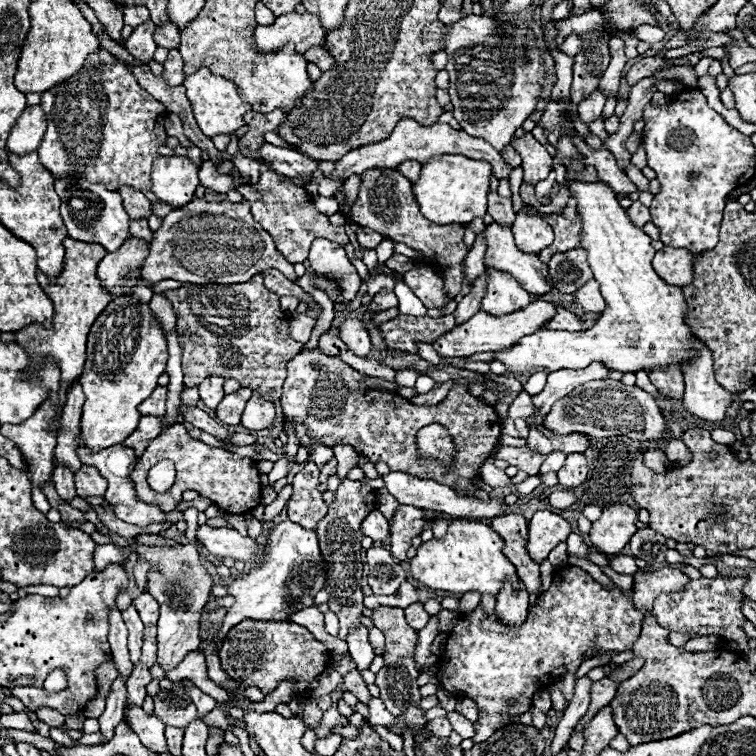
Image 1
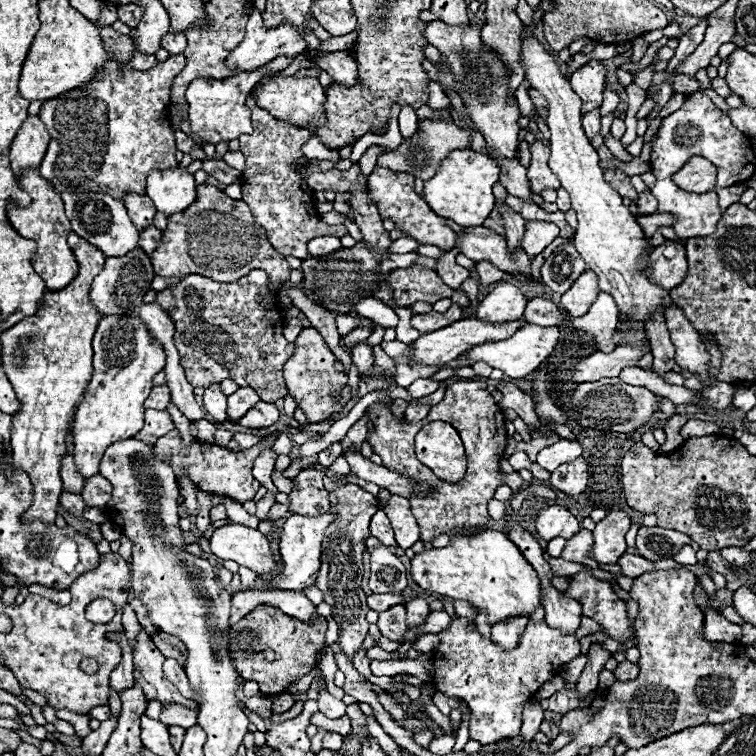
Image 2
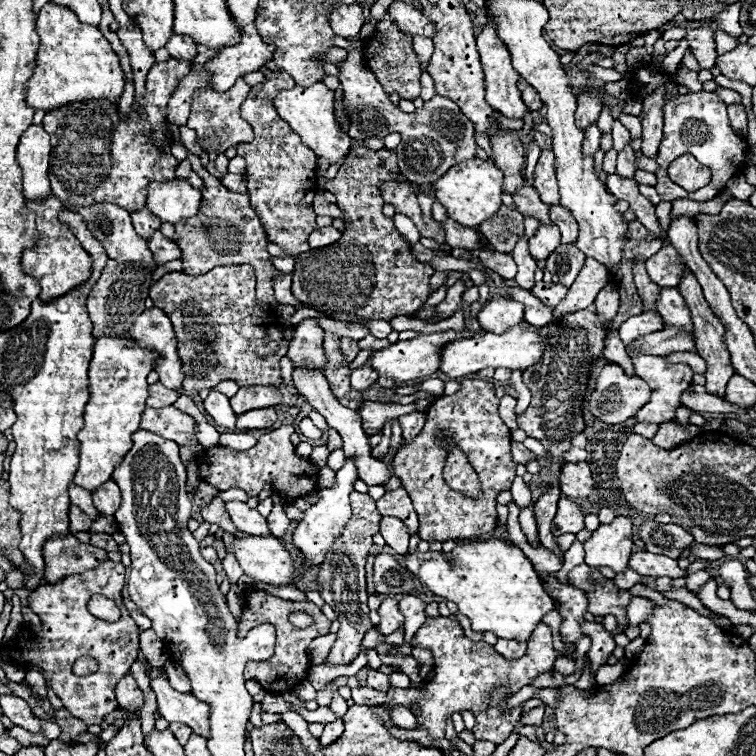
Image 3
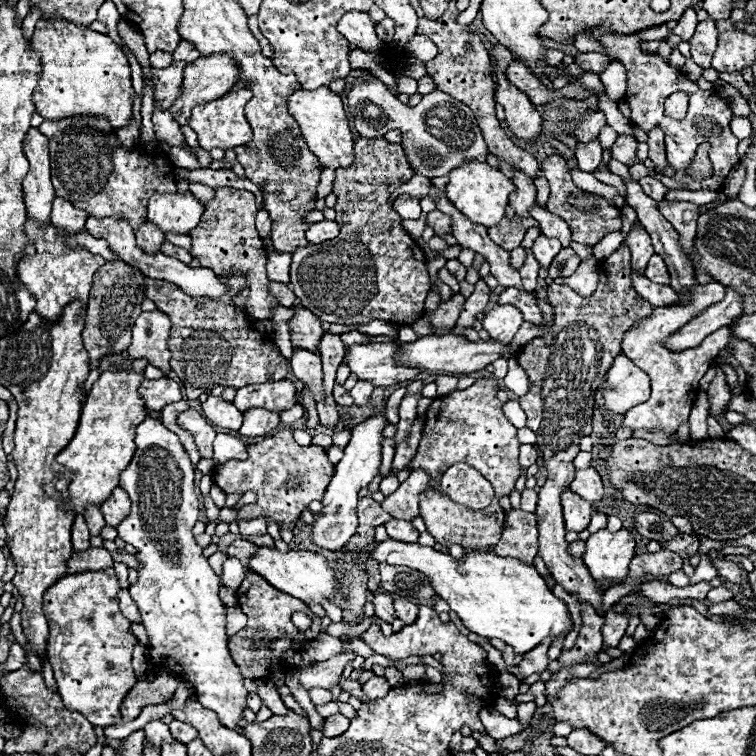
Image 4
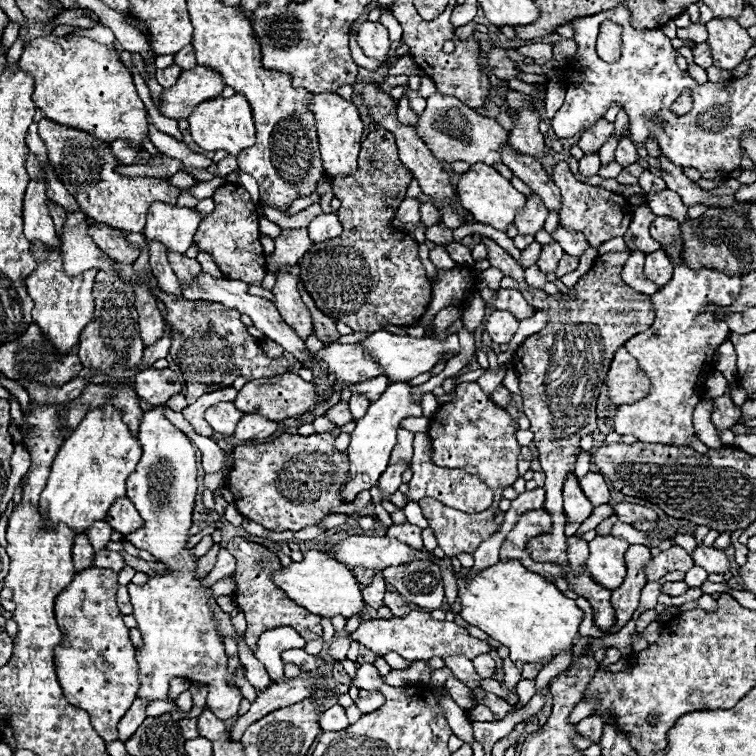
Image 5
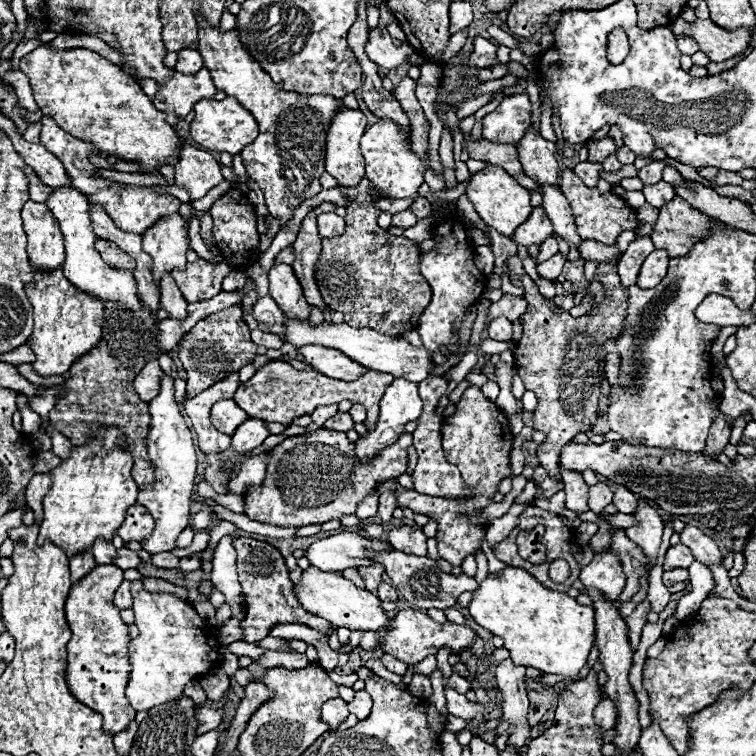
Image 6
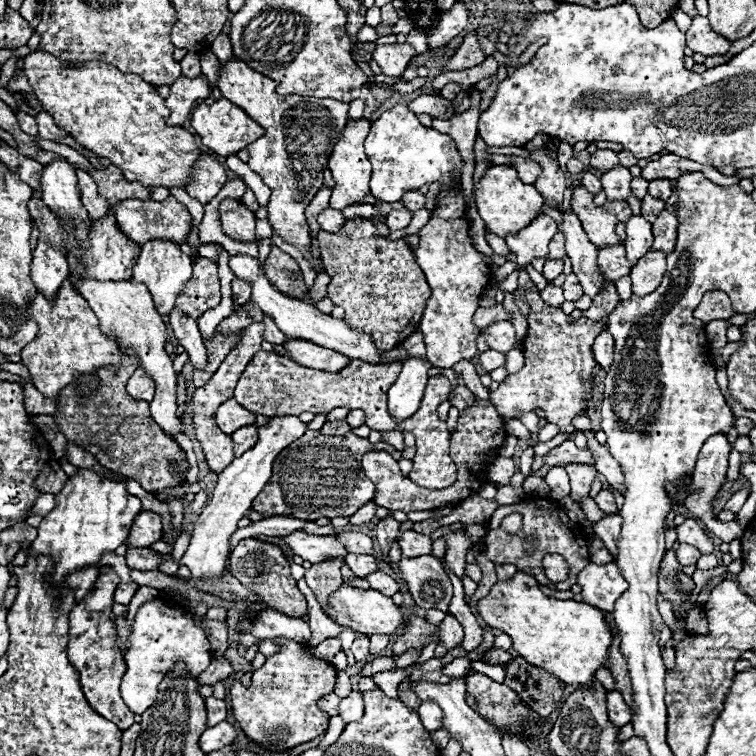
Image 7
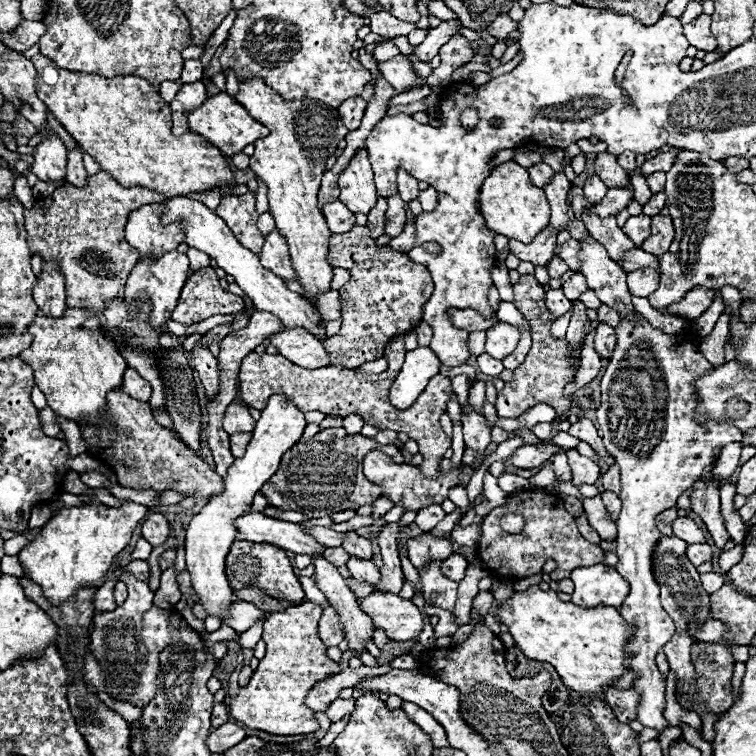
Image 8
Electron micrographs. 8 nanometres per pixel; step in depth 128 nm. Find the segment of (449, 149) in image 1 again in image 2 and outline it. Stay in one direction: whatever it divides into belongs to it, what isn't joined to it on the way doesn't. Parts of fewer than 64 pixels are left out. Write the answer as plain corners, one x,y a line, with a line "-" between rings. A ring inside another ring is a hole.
402,106
398,124
400,124
400,132
402,132
404,138
408,138
408,136
412,136
414,132
418,132
418,118
416,118
414,108
410,108
410,106
-
492,152
488,156
492,156
498,162
498,166
502,168
500,184
508,190
508,194
512,194
516,198
522,198
526,202
532,202
530,182
528,182
528,176
526,176
528,174
528,168
524,168
516,158
514,160
500,160

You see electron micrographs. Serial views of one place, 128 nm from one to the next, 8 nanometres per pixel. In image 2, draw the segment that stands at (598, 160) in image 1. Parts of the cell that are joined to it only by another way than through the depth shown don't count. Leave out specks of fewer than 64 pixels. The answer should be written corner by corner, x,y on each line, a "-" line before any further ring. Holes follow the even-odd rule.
608,170
608,172
604,172
604,178
622,198
630,198
636,204
638,192
632,188
630,176
626,176
622,170

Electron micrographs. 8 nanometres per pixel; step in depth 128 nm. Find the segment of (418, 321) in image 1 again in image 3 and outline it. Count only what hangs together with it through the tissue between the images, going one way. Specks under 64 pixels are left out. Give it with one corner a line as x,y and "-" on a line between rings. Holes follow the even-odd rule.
458,280
454,286
450,286
448,296
436,308
438,310
438,318
436,320
428,320
428,322
438,322
438,320
444,320
444,318
450,318
460,308
460,296
462,296
464,290
466,290
464,280

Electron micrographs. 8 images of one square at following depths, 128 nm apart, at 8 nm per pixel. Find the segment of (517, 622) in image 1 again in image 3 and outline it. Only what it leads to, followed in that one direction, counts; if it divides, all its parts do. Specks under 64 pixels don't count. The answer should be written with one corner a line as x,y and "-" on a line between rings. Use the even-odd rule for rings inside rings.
498,638
494,648
496,648
498,654
502,654
504,658
510,658
510,660
522,658
526,654
526,644
520,644
516,640
502,640
502,638

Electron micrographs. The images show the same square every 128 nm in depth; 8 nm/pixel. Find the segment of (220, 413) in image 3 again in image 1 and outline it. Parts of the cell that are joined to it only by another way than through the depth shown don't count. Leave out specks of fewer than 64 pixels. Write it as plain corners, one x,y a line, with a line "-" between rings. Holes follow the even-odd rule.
212,376
212,378
206,378
206,380
198,386
200,398
202,398
202,402
204,402
210,410
214,410
214,408
218,406
218,400
222,400
222,396
224,396
222,384
224,384
224,378

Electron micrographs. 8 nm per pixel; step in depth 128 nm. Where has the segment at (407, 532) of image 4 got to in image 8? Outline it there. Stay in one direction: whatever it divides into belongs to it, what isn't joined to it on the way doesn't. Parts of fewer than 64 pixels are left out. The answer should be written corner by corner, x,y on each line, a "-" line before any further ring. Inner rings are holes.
410,538
408,540
408,558
416,568
424,568
426,564
446,560
446,556
454,554
450,540
444,538

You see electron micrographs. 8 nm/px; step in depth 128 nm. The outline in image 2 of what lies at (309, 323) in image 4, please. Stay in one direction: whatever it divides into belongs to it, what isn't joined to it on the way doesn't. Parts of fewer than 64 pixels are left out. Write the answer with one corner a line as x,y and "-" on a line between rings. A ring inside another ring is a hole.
312,326
304,328
294,344
296,344
296,350
284,364
284,380
288,384
288,392
296,398
298,408
306,412
308,422
330,420
352,398
352,396
342,396
344,386
348,384
348,376
316,328

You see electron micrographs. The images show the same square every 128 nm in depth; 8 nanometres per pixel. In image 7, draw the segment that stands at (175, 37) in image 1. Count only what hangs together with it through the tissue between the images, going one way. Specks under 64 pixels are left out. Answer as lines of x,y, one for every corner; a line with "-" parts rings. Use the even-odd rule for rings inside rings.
188,52
182,60
180,60
180,66
182,66
182,76
200,76
200,56
196,52

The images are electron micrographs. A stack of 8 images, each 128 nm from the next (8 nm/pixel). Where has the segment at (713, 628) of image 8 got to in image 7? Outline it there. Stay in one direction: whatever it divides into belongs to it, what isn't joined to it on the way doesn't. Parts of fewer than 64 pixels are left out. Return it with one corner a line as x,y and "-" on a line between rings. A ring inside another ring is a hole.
694,608
688,612
686,618
686,630
694,632
694,634
708,634
708,622
706,622
706,614
700,608

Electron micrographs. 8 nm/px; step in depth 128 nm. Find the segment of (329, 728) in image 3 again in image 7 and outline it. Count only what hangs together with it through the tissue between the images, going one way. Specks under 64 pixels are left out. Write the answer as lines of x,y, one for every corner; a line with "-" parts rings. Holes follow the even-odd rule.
328,694
328,696
318,700
318,708
322,708
328,716
336,716
338,715
338,704
340,701
341,699
336,694

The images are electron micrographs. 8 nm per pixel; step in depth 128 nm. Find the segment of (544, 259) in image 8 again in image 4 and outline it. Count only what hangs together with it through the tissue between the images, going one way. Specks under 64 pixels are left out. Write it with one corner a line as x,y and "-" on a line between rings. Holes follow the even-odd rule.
514,170
514,184
516,184
516,194
510,196
510,206
520,218
530,218
530,208
536,204
534,180

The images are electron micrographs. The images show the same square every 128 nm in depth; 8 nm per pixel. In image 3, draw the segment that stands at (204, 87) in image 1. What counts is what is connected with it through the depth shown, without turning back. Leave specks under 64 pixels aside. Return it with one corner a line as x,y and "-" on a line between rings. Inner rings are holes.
330,48
326,54
320,56
320,60
324,60
324,62
332,62
332,64
344,62
344,60
346,60
346,50
344,50
344,48
-
242,78
228,92
222,92
222,94
214,92
210,88
200,88
200,90
194,92
194,96
192,96
192,112
190,112
190,118
188,118
186,126
192,128
198,134
198,142
200,142
202,150
222,154
230,146
254,140
252,126
246,120
240,118
240,106
246,100
248,92
250,92
250,86

